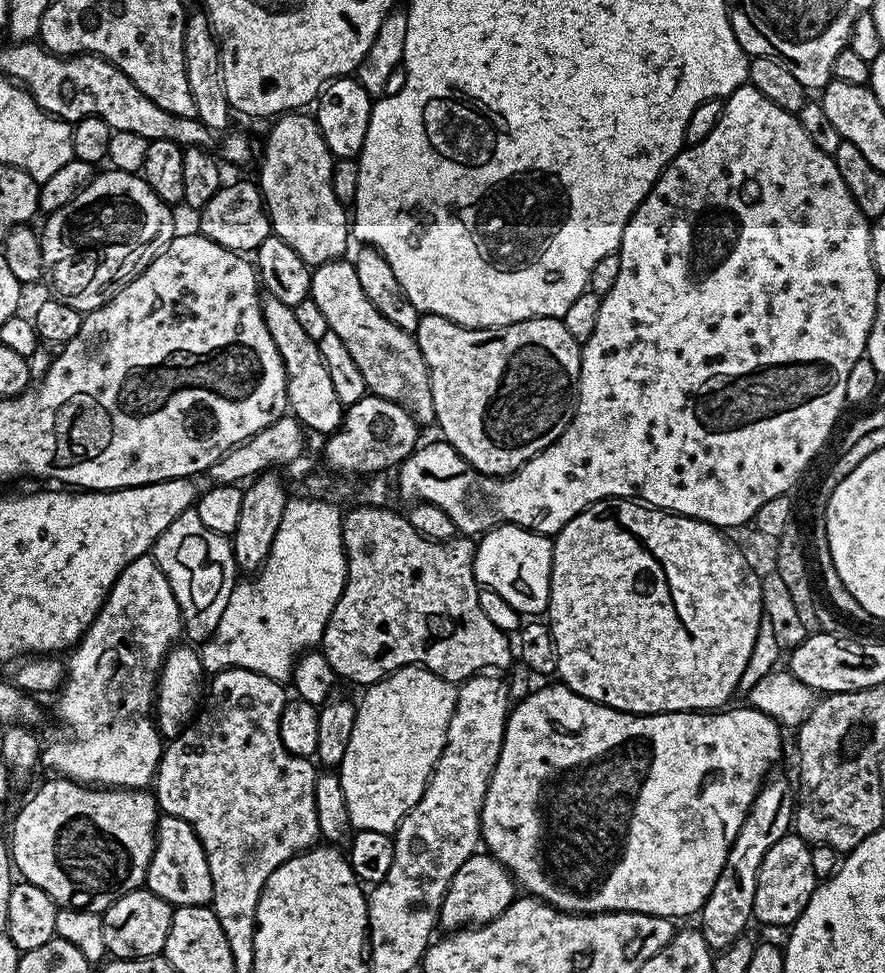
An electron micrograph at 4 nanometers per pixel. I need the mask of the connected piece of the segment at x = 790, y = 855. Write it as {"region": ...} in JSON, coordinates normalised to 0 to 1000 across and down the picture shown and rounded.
{"region":[[[889,857],[875,865],[861,882],[855,896],[855,914],[852,918],[851,942],[855,950],[869,950],[872,954],[886,954],[899,949],[899,945],[911,935],[918,917],[924,908],[920,890],[915,890],[918,872],[905,859]]]}

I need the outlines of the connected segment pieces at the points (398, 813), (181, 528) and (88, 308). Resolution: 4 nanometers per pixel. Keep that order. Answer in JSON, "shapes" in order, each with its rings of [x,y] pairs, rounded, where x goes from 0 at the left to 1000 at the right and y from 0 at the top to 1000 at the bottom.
{"shapes":[[[[473,684],[451,687],[425,703],[415,704],[412,711],[416,712],[405,719],[395,767],[391,767],[391,775],[382,787],[399,852],[446,856],[454,841],[475,823],[504,767],[506,747],[515,729],[516,710],[512,700],[502,699],[485,687]]],[[[214,524],[201,528],[201,532],[197,532],[176,554],[174,575],[183,590],[188,590],[192,606],[197,606],[210,654],[234,659],[243,652],[246,639],[251,639],[251,627],[255,627],[255,619],[260,619],[260,610],[269,599],[261,554],[234,543],[221,525]]],[[[110,176],[104,184],[86,198],[75,212],[58,219],[50,230],[50,238],[44,239],[45,256],[50,262],[53,283],[59,283],[59,292],[63,295],[62,303],[84,314],[84,319],[102,322],[113,317],[133,298],[145,291],[179,261],[190,255],[194,244],[200,242],[201,234],[194,231],[195,215],[174,199],[174,195],[163,185],[162,180],[151,177]]]]}

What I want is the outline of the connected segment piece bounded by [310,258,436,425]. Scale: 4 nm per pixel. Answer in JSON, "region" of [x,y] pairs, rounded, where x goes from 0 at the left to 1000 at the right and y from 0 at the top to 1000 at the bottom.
{"region":[[[389,265],[374,267],[353,275],[350,307],[359,310],[359,319],[364,319],[368,326],[372,341],[382,343],[391,360],[395,360],[395,368],[400,368],[405,380],[409,380],[416,403],[453,415],[476,437],[487,437],[493,430],[488,391],[484,387],[484,377],[469,344],[445,335],[441,327],[432,327],[432,323],[427,323],[423,310],[409,302],[401,270],[393,268],[392,271],[391,268]]]}

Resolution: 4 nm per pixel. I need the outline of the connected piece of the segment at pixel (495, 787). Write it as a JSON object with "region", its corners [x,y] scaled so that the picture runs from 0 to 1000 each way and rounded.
{"region":[[[636,701],[601,711],[588,725],[574,733],[574,745],[558,795],[542,830],[545,867],[560,885],[575,896],[593,918],[612,925],[629,937],[672,939],[675,937],[724,937],[736,941],[782,941],[792,936],[808,904],[821,884],[825,861],[835,857],[836,849],[846,835],[856,813],[855,807],[881,777],[882,745],[854,728],[824,727],[821,730],[793,732],[746,732],[742,736],[720,736],[686,728],[670,719],[658,717]]]}

